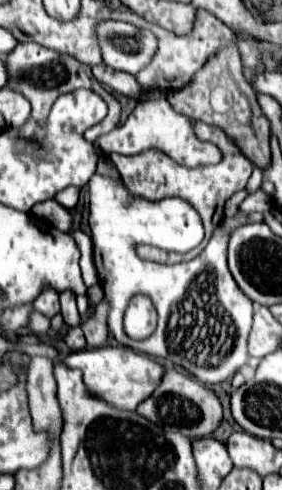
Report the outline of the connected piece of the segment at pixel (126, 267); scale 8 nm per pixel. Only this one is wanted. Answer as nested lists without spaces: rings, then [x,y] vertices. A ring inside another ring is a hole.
[[[94,173],[88,181],[90,193],[90,235],[93,258],[100,285],[108,299],[108,329],[112,337],[136,351],[152,357],[168,359],[188,369],[206,385],[222,383],[236,371],[248,365],[246,337],[252,327],[252,301],[236,287],[234,277],[226,265],[226,249],[230,229],[218,225],[208,249],[204,249],[192,261],[178,265],[150,263],[138,257],[138,245],[150,245],[150,229],[158,225],[170,225],[174,217],[180,217],[180,197],[148,201],[132,195],[124,183],[116,183],[110,177]],[[134,295],[146,295],[152,299],[158,311],[156,331],[142,341],[128,339],[122,329],[124,311]]]

